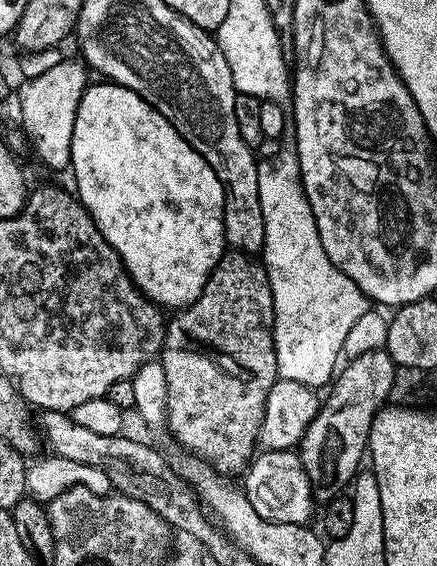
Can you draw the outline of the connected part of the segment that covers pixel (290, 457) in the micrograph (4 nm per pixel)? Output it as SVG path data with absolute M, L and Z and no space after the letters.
M259 451L246 469L244 479L246 497L260 518L274 523L311 523L310 515L314 512L316 497L297 451Z

